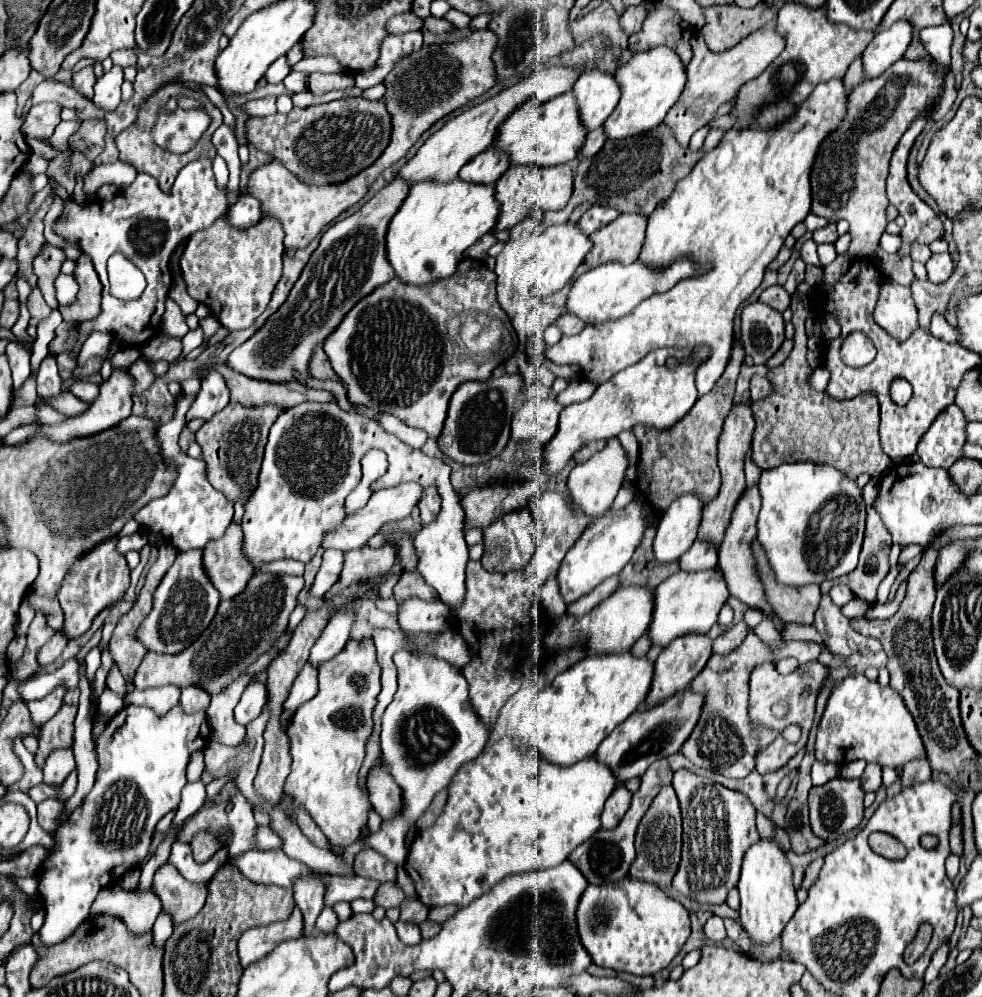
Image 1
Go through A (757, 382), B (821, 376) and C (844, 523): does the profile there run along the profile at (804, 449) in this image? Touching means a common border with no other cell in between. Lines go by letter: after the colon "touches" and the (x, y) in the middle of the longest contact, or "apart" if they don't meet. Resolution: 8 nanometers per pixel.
A: touches (768, 392)
B: touches (812, 386)
C: touches (816, 463)

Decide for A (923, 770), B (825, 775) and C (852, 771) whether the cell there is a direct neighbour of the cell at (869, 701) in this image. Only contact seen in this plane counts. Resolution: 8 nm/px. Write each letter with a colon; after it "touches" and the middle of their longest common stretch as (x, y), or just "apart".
A: touches (913, 759)
B: touches (828, 761)
C: touches (858, 759)

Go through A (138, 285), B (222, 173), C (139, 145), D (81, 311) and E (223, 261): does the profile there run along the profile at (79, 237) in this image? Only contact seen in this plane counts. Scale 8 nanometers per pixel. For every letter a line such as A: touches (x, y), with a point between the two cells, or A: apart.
A: touches (136, 267)
B: touches (214, 177)
C: touches (176, 174)
D: touches (101, 288)
E: touches (208, 226)

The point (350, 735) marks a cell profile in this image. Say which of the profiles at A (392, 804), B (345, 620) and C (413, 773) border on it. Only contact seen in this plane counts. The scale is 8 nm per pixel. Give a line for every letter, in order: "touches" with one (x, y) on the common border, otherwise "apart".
A: touches (369, 795)
B: touches (335, 655)
C: touches (352, 843)

